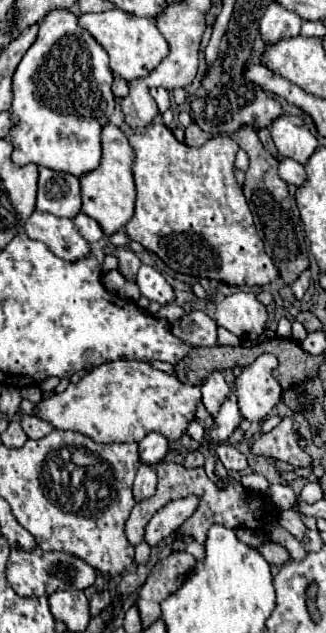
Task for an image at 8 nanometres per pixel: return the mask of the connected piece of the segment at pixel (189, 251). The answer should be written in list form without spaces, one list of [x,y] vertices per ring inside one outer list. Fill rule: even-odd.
[[[153,123],[143,133],[133,133],[129,143],[135,151],[133,177],[137,187],[135,215],[125,231],[133,241],[139,241],[147,251],[157,253],[171,269],[195,277],[219,279],[229,285],[269,285],[277,279],[277,267],[263,249],[257,235],[247,199],[233,177],[233,161],[239,145],[229,137],[213,137],[203,147],[195,149],[179,143],[175,135],[159,123]]]

